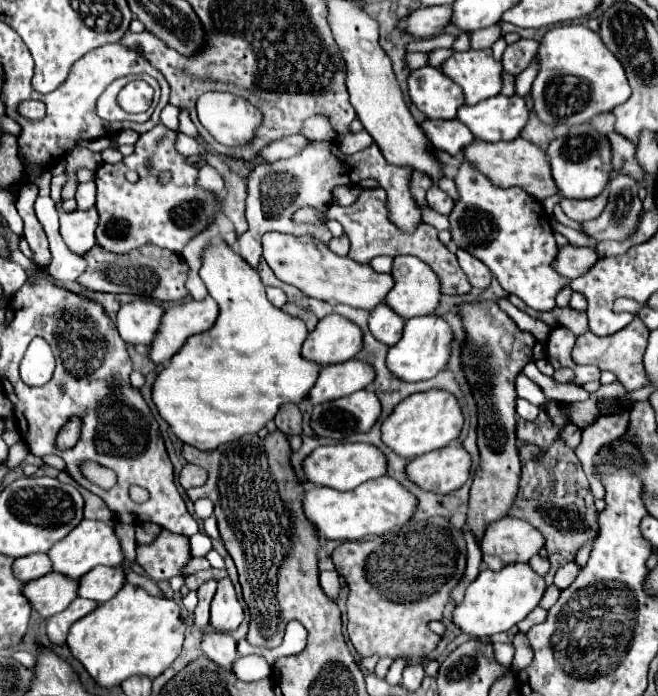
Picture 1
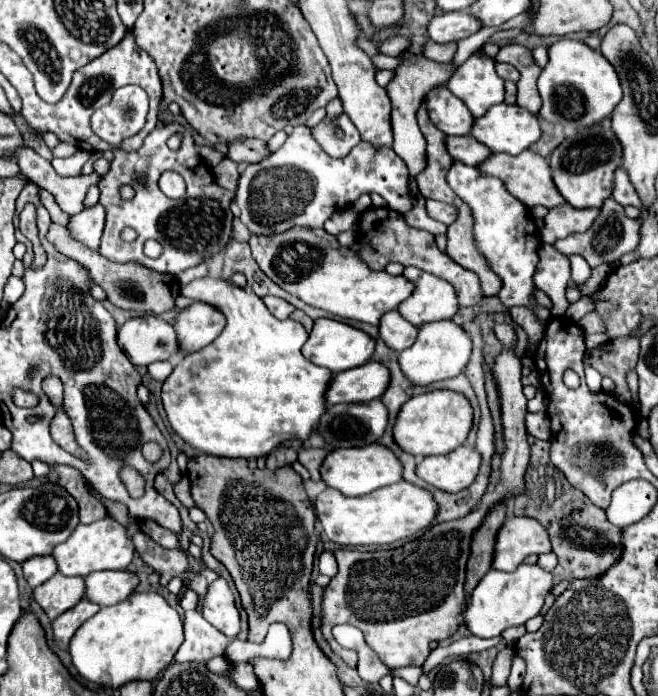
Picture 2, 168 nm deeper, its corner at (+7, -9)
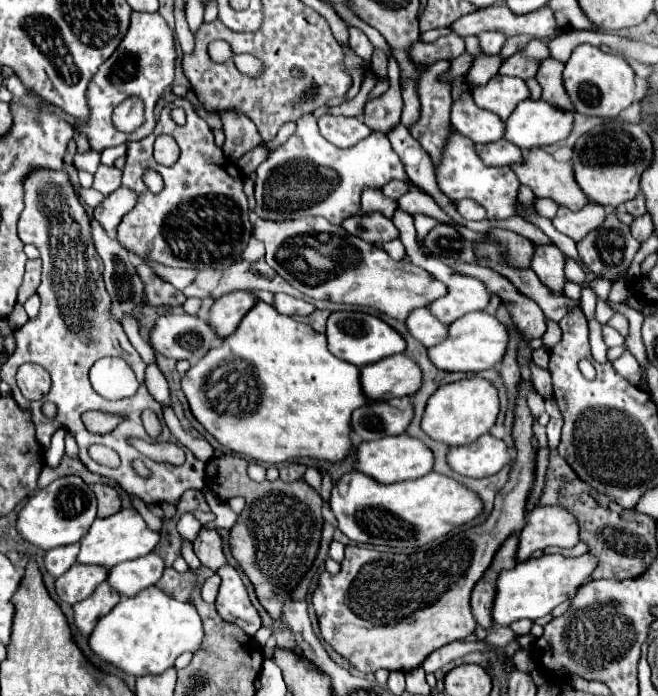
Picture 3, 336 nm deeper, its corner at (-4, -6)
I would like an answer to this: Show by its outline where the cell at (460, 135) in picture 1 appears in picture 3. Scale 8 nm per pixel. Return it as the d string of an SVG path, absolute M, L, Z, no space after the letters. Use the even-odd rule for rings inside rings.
M498 141L492 145L476 145L476 151L480 153L482 161L486 165L514 165L514 163L524 163L524 153L520 147L512 145L510 141Z

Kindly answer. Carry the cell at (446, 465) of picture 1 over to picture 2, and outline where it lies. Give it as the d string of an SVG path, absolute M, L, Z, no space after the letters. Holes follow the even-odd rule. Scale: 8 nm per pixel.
M459 446L449 454L423 458L417 464L415 472L427 484L443 492L455 494L465 490L475 480L479 464L481 464L481 456L475 448Z

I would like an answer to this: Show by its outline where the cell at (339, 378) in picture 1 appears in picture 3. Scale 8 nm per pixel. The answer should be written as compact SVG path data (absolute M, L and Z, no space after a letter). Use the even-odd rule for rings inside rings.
M390 355L362 367L360 381L366 397L372 401L412 397L422 385L422 371L410 357Z

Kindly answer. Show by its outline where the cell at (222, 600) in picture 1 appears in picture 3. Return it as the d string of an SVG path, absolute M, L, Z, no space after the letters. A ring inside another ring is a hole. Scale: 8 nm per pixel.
M224 565L216 573L222 579L218 599L216 599L216 609L220 617L224 617L230 623L236 623L248 635L254 635L260 629L262 621L256 607L250 603L242 577L232 565Z

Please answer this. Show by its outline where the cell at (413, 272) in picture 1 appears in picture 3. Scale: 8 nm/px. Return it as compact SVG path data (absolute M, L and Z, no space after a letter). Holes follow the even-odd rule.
M400 209L400 211L396 211L396 215L392 217L392 221L394 221L394 225L400 229L400 239L405 247L406 254L410 257L410 261L412 261L414 265L426 269L428 273L432 273L438 281L442 281L442 283L448 285L448 295L442 297L440 301L434 301L434 303L430 305L432 313L436 313L436 317L440 317L440 321L446 321L446 323L450 325L452 321L464 317L466 313L486 309L486 305L490 303L490 297L492 297L492 293L488 291L488 287L486 287L480 279L468 277L468 275L462 275L462 273L456 273L456 271L454 271L452 267L448 267L444 261L440 261L440 259L436 259L436 257L432 257L432 255L426 255L426 253L418 247L416 229L414 229L414 225L412 225L412 215L410 215L410 213L404 213L404 211Z

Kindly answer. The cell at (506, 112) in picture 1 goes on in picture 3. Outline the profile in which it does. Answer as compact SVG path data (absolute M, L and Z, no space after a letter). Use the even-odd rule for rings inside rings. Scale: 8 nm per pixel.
M528 99L522 101L506 121L506 139L522 151L530 151L568 139L572 129L572 111L562 111L544 99Z

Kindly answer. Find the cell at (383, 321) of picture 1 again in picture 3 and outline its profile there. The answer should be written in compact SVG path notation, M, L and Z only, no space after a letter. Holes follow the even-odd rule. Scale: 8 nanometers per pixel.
M422 307L422 309L414 309L410 313L410 317L406 319L408 331L422 341L422 345L432 347L442 343L448 337L448 325L438 321L430 309Z

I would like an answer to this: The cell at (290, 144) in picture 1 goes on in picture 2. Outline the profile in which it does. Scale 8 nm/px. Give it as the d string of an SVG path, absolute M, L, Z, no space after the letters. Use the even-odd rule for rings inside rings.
M239 140L239 142L229 144L227 158L239 164L253 164L253 162L265 160L271 154L273 152L267 148L267 142L263 140Z

